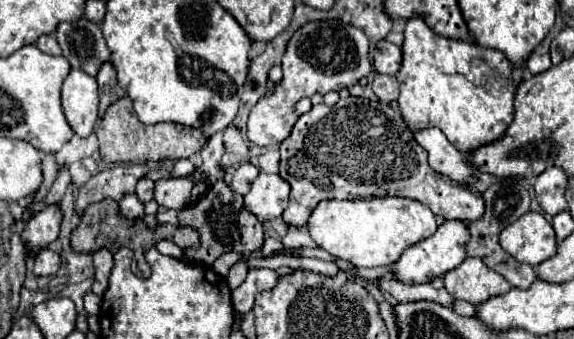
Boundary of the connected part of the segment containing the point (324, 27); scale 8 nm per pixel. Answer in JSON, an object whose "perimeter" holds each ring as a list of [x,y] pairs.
{"perimeter":[[[339,19],[313,21],[303,25],[291,37],[281,67],[283,67],[283,81],[275,85],[273,93],[267,93],[263,99],[259,99],[249,115],[247,137],[255,145],[281,143],[291,133],[297,121],[293,105],[299,99],[311,97],[313,93],[325,95],[327,91],[341,91],[345,87],[359,83],[361,77],[367,77],[371,73],[369,39],[361,29],[345,25]]]}

